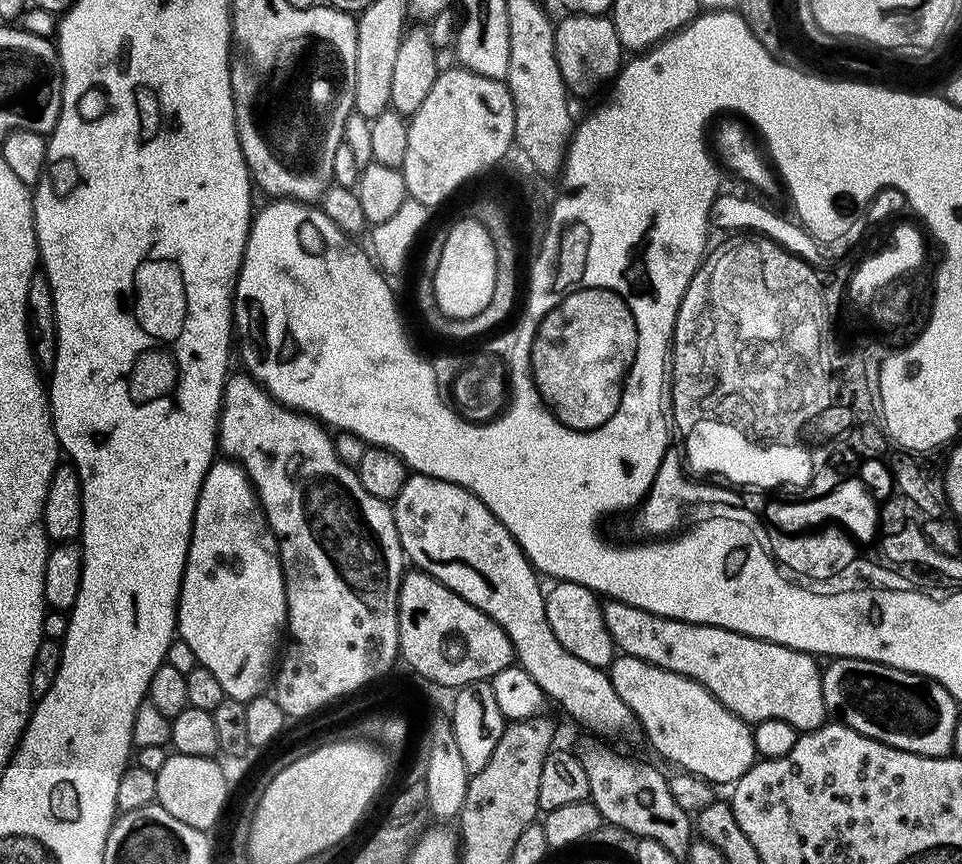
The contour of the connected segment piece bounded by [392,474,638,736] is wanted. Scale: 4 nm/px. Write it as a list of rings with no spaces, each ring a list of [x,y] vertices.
[[[412,474],[407,477],[392,504],[392,516],[396,519],[398,538],[405,557],[411,563],[413,560],[412,564],[417,569],[433,576],[438,583],[444,584],[454,594],[460,595],[471,606],[492,618],[509,636],[519,667],[525,668],[530,678],[538,682],[551,703],[553,700],[560,704],[566,715],[608,736],[632,736],[638,732],[635,714],[630,706],[626,706],[626,702],[622,702],[622,698],[618,698],[618,690],[614,690],[614,682],[610,682],[607,671],[590,666],[590,662],[582,662],[582,658],[574,658],[574,654],[570,654],[570,650],[566,650],[562,642],[554,638],[554,630],[550,630],[550,622],[546,622],[545,589],[540,588],[536,581],[536,569],[510,530],[506,530],[506,526],[473,492],[454,482],[442,482],[433,476]]]

